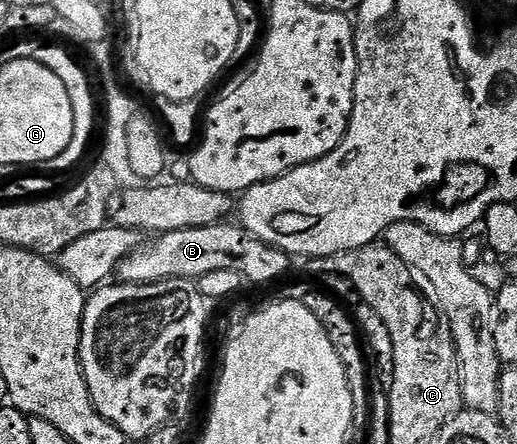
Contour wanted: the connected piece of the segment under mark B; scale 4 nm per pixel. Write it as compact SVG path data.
M224 221L222 223L214 223L213 225L205 225L204 227L198 227L197 229L177 229L176 231L170 231L164 235L152 238L152 243L148 245L140 246L138 251L133 251L129 257L125 257L122 262L119 263L117 268L117 279L120 283L156 283L162 279L190 279L192 281L198 281L201 277L205 277L205 273L213 273L217 269L233 269L237 273L241 273L244 280L248 284L251 283L271 283L274 279L279 279L287 271L287 263L289 263L289 256L285 254L281 249L277 249L273 245L269 245L265 241L261 241L253 233L249 233L238 222Z

